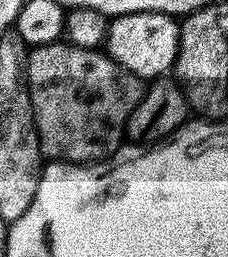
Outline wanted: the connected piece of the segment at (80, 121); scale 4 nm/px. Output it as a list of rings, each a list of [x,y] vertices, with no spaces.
[[[68,42],[36,45],[28,53],[25,62],[25,83],[29,90],[29,104],[33,108],[33,124],[37,128],[37,137],[41,143],[42,157],[49,162],[60,162],[74,166],[104,161],[106,159],[104,156],[111,155],[120,146],[121,140],[123,141],[123,137],[125,136],[125,122],[131,118],[135,106],[139,106],[139,102],[146,90],[146,85],[143,83],[142,77],[135,75],[134,72],[127,72],[124,68],[120,68],[104,51],[81,48],[77,44],[70,44]]]

